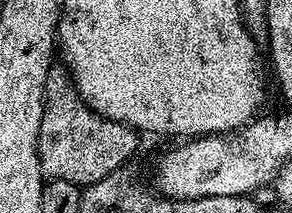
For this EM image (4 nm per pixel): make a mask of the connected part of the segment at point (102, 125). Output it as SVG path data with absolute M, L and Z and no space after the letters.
M52 63L49 75L45 79L45 95L43 96L43 118L39 132L39 166L44 178L52 181L68 181L80 187L96 185L111 173L118 173L124 168L123 164L139 149L140 134L129 125L122 125L108 117L94 113L81 99L66 65Z

